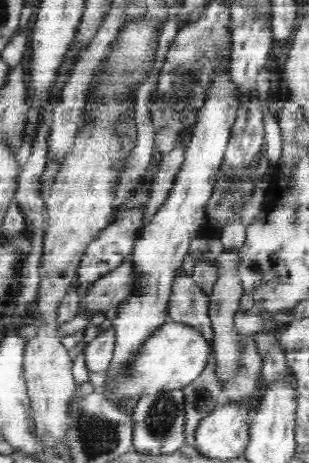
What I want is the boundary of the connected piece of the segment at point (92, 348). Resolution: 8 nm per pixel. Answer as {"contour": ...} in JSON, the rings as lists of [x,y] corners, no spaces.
{"contour":[[[114,325],[99,333],[86,347],[87,368],[89,372],[102,373],[109,370],[116,348]]]}

